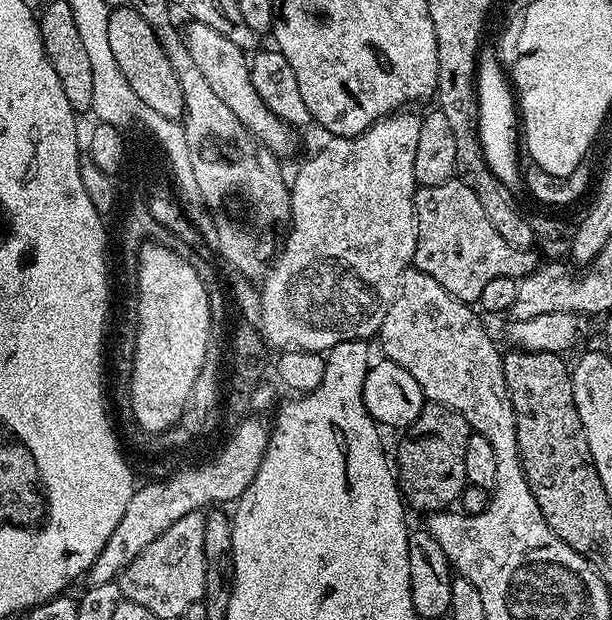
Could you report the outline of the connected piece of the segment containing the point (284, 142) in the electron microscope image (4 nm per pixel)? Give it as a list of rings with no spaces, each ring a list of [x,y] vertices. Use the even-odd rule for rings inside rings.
[[[194,21],[186,25],[188,27],[187,35],[185,31],[185,42],[189,49],[189,57],[193,57],[197,69],[201,69],[201,77],[209,81],[213,93],[217,93],[217,97],[221,97],[221,101],[225,101],[225,105],[233,109],[237,121],[241,121],[241,125],[245,125],[245,129],[249,129],[249,133],[253,133],[253,137],[261,141],[261,145],[268,147],[274,155],[294,156],[294,151],[299,147],[300,132],[281,117],[277,117],[277,113],[273,113],[269,105],[265,105],[265,101],[257,97],[257,89],[253,89],[251,80],[249,59],[244,51],[233,45],[229,37],[221,37],[217,29],[209,29],[209,25],[201,25]]]

